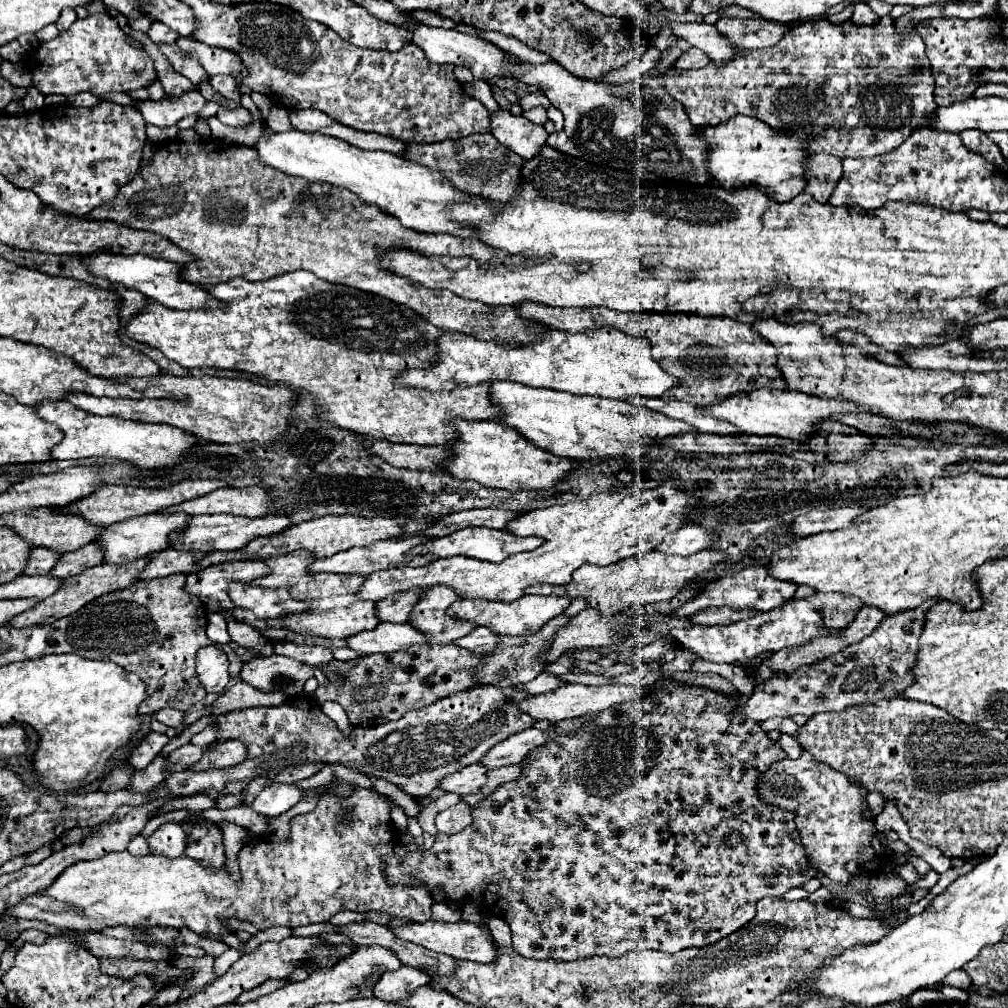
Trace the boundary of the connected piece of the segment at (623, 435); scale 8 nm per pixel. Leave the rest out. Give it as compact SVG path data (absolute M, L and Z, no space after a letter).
M490 381L490 401L498 409L498 419L516 429L536 447L572 459L610 459L620 455L640 457L650 453L656 439L696 431L684 421L676 421L636 407L620 399L580 397L552 389L534 389L512 381Z

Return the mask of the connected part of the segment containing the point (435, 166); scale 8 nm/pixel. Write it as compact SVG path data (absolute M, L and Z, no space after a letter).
M492 133L468 135L458 141L440 141L440 143L410 143L408 155L400 155L408 161L416 161L432 171L440 171L456 189L482 199L508 201L520 189L520 167L522 161L516 153L508 151L502 143L496 141Z

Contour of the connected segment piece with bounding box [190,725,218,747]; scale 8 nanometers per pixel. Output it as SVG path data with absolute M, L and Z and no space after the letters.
M208 725L202 733L198 733L198 735L194 735L192 739L190 739L190 743L194 743L194 745L200 745L200 747L204 747L204 745L210 745L214 739L216 739L216 733L218 733L218 725Z

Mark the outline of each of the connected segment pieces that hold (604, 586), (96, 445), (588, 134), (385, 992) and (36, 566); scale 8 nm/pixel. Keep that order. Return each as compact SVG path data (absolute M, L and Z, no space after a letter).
M654 549L648 555L628 557L606 567L582 565L572 573L572 581L568 585L560 585L560 587L534 585L534 587L528 587L526 593L534 593L534 595L566 595L568 593L568 597L572 599L582 595L588 599L590 607L598 609L604 617L610 617L622 609L628 609L630 605L658 603L658 601L668 601L676 597L684 587L694 587L698 583L694 581L694 577L700 577L712 571L720 561L724 561L724 553L718 549L698 551L696 555L688 555L688 557L664 555L662 551Z
M68 401L40 403L40 407L34 407L34 411L36 415L40 415L40 419L56 425L64 433L64 439L50 451L52 459L112 457L120 461L130 461L132 465L142 469L170 469L174 463L182 461L184 451L198 441L190 433L176 429L172 425L152 425L120 417L100 417L86 413Z
M674 35L674 45L662 51L656 65L632 83L614 85L600 81L586 81L570 75L558 63L534 65L514 55L506 55L502 69L504 77L512 77L520 83L534 85L544 91L554 107L564 113L564 129L558 133L556 149L572 157L604 165L604 161L618 169L650 171L660 179L676 183L710 183L704 169L706 143L694 137L694 129L684 107L664 91L664 71L676 63L676 59L692 49L684 37Z
M402 965L398 971L390 971L380 977L380 981L374 987L374 997L396 1001L396 999L402 999L404 995L410 995L416 987L422 987L428 983L430 983L430 975L414 967Z
M36 547L30 553L30 563L26 567L26 575L48 575L52 571L52 567L60 561L62 553L58 551L50 551L48 547Z

